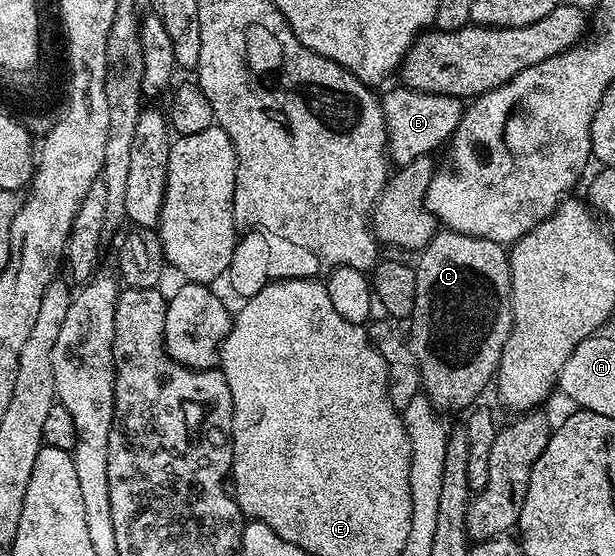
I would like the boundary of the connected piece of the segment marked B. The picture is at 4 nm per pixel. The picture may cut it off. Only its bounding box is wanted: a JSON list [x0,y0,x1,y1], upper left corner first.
[382,85,462,168]

